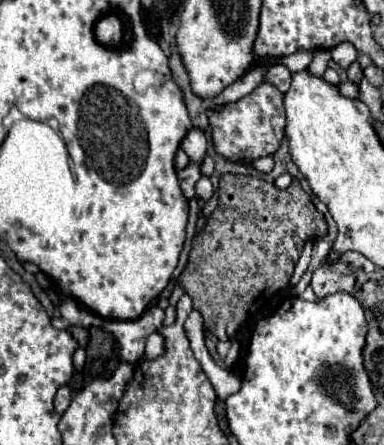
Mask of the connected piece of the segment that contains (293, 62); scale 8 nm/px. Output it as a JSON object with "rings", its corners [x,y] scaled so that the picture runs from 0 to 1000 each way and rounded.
{"rings":[[[776,115],[776,119],[760,119],[750,128],[724,128],[719,137],[745,146],[755,160],[786,160],[786,155],[797,155],[807,146],[813,124],[818,124],[818,115]]]}

